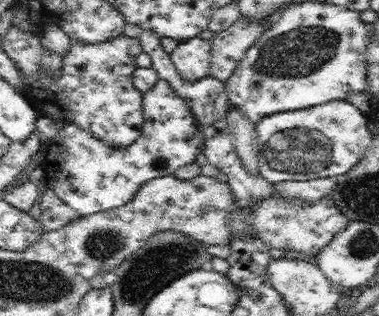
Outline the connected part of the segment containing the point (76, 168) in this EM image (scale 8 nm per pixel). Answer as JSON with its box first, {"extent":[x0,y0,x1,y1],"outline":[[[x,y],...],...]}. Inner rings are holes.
{"extent":[43,78,208,216],"outline":[[[158,78],[156,84],[142,93],[143,124],[140,136],[127,146],[111,146],[96,137],[96,134],[76,123],[62,123],[59,132],[46,150],[43,180],[66,204],[75,208],[83,216],[104,212],[128,204],[142,190],[144,184],[156,178],[174,175],[179,168],[196,162],[196,156],[204,152],[208,137],[192,111],[192,106],[171,84]]]}

